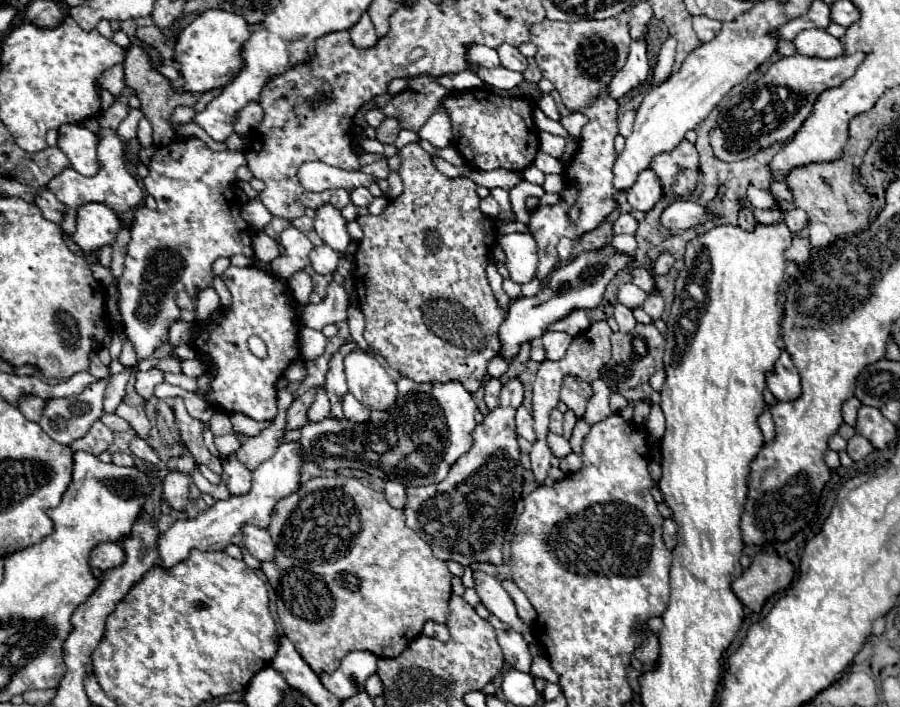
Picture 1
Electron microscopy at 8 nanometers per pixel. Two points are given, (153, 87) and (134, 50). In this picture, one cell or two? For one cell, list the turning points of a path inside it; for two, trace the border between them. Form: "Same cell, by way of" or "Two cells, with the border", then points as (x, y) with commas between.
Same cell, by way of (147, 88)

